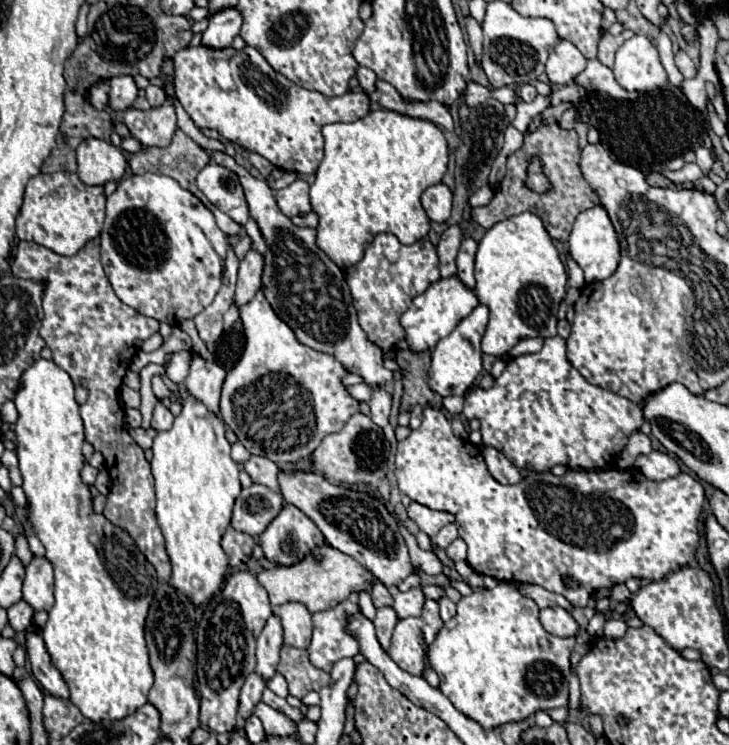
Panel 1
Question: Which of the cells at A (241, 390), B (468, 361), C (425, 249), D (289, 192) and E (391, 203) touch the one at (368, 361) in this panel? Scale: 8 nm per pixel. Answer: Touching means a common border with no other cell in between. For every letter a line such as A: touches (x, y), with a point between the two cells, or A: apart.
A: touches (295, 334)
B: apart
C: touches (357, 314)
D: touches (279, 207)
E: touches (324, 251)

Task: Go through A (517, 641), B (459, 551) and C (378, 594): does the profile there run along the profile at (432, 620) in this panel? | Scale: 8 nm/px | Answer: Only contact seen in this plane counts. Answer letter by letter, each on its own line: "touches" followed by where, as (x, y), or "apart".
A: touches (435, 637)
B: apart
C: apart

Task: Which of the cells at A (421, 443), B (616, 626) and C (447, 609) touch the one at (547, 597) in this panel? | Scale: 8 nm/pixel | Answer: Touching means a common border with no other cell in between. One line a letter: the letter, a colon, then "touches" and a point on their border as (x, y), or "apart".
A: touches (544, 588)
B: apart
C: apart

